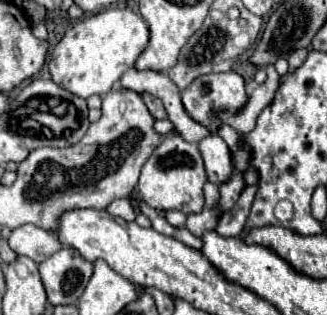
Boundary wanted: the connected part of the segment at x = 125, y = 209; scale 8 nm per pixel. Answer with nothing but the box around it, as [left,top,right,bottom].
[113,198,135,220]

